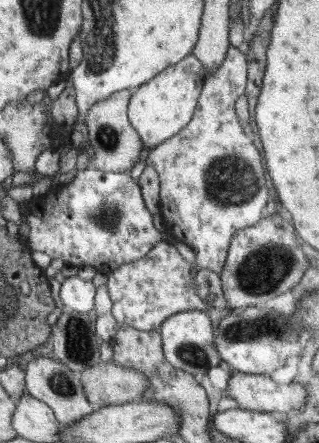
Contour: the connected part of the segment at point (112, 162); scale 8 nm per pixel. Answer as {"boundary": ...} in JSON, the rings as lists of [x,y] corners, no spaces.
{"boundary":[[[133,90],[114,92],[110,98],[96,102],[96,105],[88,112],[88,120],[85,123],[88,126],[89,144],[94,148],[94,155],[87,162],[87,168],[129,173],[136,166],[142,154],[142,148],[146,145],[129,118],[129,104],[133,92]]]}

